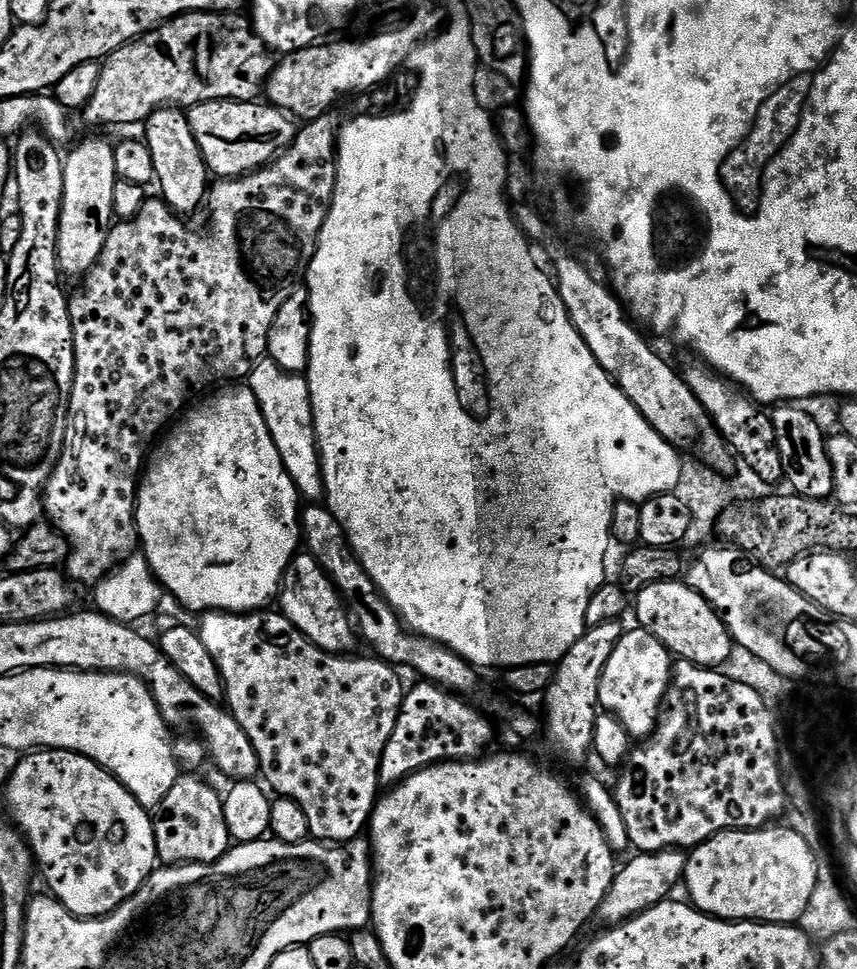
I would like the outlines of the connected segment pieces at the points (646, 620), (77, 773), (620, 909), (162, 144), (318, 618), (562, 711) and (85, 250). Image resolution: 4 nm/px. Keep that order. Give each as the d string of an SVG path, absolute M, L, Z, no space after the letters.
M679 579L659 580L641 588L634 596L635 623L654 634L668 647L673 657L689 660L700 668L719 669L730 658L734 641L728 625L717 614L710 600Z
M61 748L32 750L17 760L20 761L17 762L16 769L13 770L12 777L9 778L8 785L4 788L4 804L8 807L6 812L11 823L18 829L20 835L28 841L28 847L32 849L35 867L38 869L39 875L41 872L44 875L45 882L48 883L49 889L47 888L47 891L59 900L60 905L67 912L74 916L80 916L83 920L93 920L95 916L110 914L118 906L122 906L122 902L129 900L140 889L142 882L146 882L146 878L150 878L150 874L156 871L158 867L154 826L149 809L140 805L134 798L134 794L130 794L130 790L126 790L126 786L122 786L122 782L118 782L118 778L114 778L102 766L98 766L93 760L77 752L67 752Z
M667 848L665 852L641 852L633 855L633 860L628 860L616 869L616 877L606 890L606 898L602 898L602 906L596 912L595 919L601 920L604 926L615 926L625 920L633 920L647 908L661 904L673 895L672 892L683 881L684 867L688 861L683 851Z
M176 106L160 108L148 115L142 131L143 143L150 150L150 158L154 158L154 184L160 187L159 195L164 203L184 218L199 208L201 211L210 191L210 173L202 150L194 138L194 130L190 130L187 111Z
M297 554L292 560L292 565L284 575L284 583L280 586L278 608L307 640L322 650L348 654L358 644L358 633L352 626L352 619L348 617L344 600L311 554Z
M619 623L603 624L588 628L582 638L555 665L556 676L550 682L547 692L542 697L544 708L548 711L546 720L546 736L564 756L572 760L580 760L592 752L594 738L594 722L600 708L598 686L602 678L602 670L606 662L610 662L610 654L614 654L614 646L623 638L625 629Z
M84 140L64 156L62 214L58 226L58 262L65 277L83 278L95 266L110 234L116 211L114 186L117 182L115 147L104 140Z

